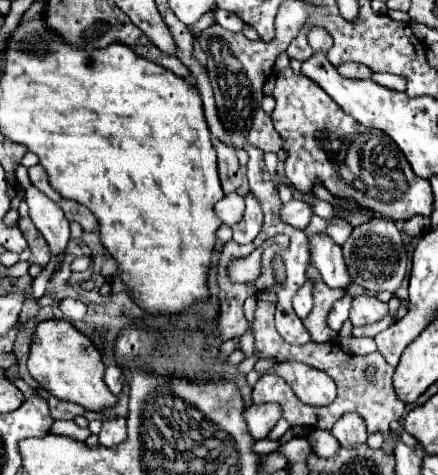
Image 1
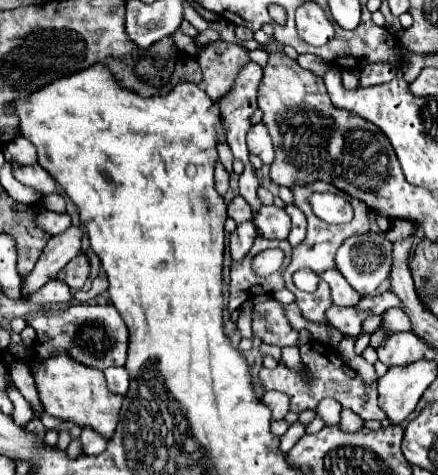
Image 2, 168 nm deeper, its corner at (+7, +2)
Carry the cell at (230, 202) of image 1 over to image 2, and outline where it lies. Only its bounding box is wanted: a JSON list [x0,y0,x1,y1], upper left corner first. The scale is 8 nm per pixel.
[228,196,252,222]

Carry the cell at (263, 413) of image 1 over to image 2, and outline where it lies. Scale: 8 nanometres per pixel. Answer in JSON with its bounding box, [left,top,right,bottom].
[262,392,288,420]

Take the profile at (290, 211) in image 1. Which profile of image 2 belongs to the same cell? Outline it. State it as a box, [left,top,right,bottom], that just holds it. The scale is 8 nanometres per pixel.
[254,206,290,238]

